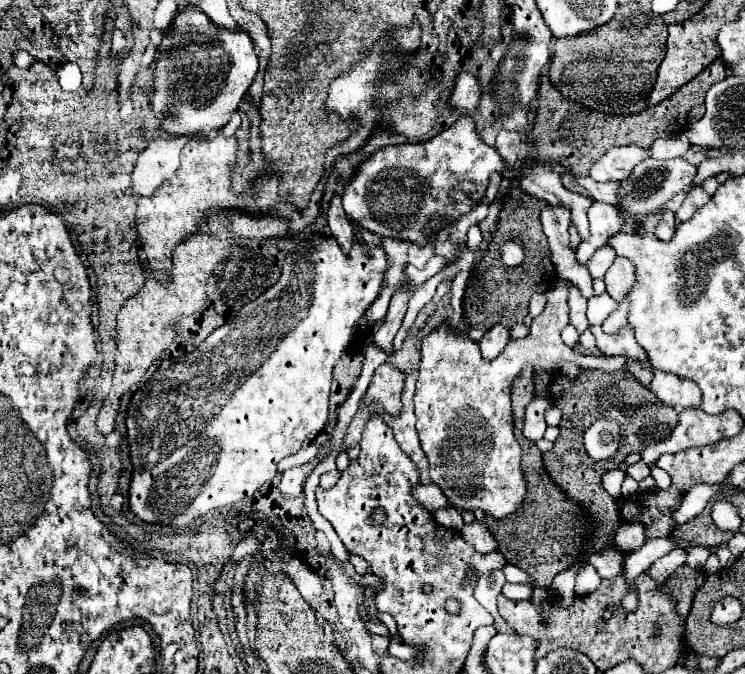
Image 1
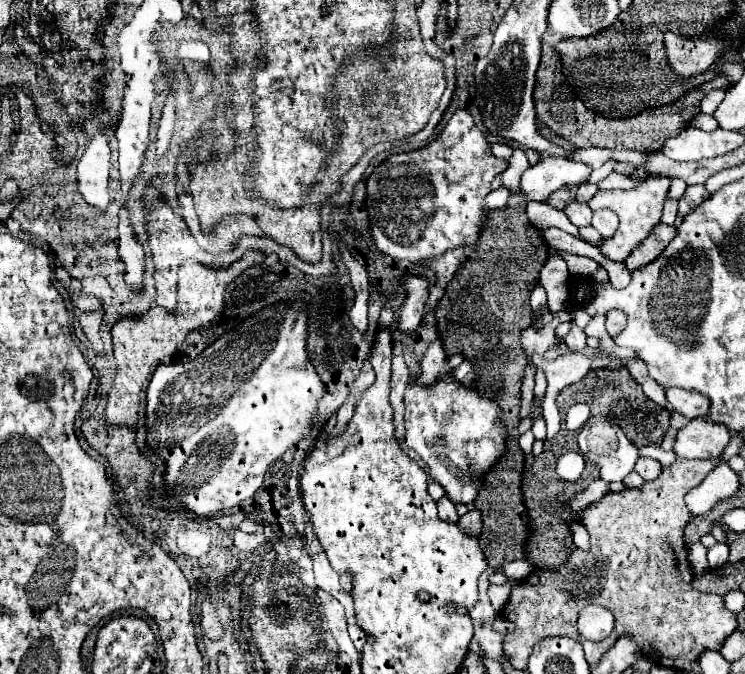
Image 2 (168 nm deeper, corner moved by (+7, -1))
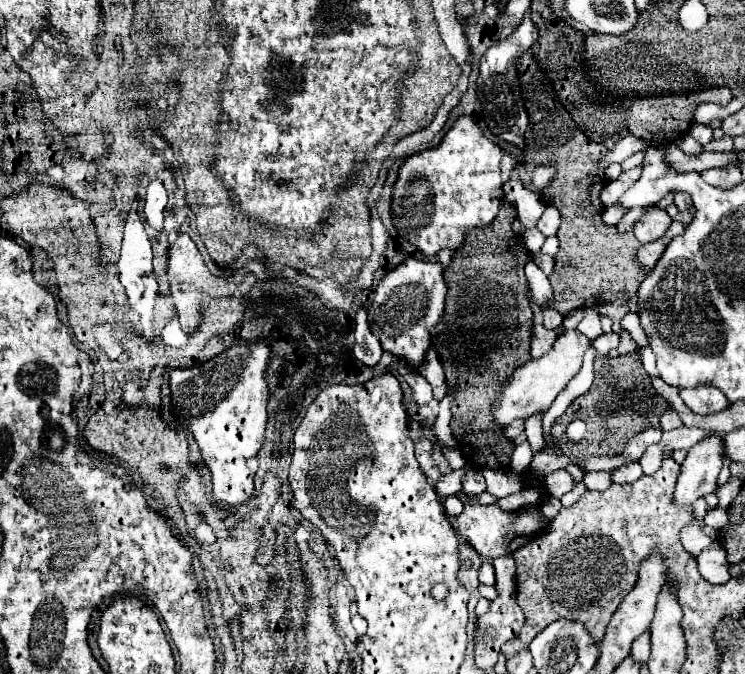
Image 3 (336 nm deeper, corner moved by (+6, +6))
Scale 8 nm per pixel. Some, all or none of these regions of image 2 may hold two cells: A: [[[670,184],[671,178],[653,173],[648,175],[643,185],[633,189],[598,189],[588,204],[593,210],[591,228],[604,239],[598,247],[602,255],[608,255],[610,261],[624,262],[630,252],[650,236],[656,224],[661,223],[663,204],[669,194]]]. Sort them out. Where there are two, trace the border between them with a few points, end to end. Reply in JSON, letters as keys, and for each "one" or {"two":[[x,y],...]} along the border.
{"A":{"two":[[593,210],[607,207],[618,218],[615,232],[604,240]]}}

